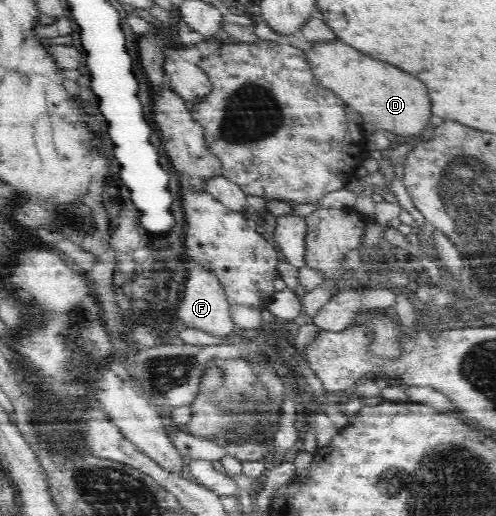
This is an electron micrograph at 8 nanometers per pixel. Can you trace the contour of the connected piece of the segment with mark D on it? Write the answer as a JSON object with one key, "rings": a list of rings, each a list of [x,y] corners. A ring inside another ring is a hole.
{"rings":[[[341,39],[320,40],[304,51],[313,76],[323,88],[339,96],[347,106],[358,111],[364,123],[370,123],[377,131],[391,131],[400,139],[430,132],[431,99],[423,83],[389,63],[361,55],[357,49]]]}

